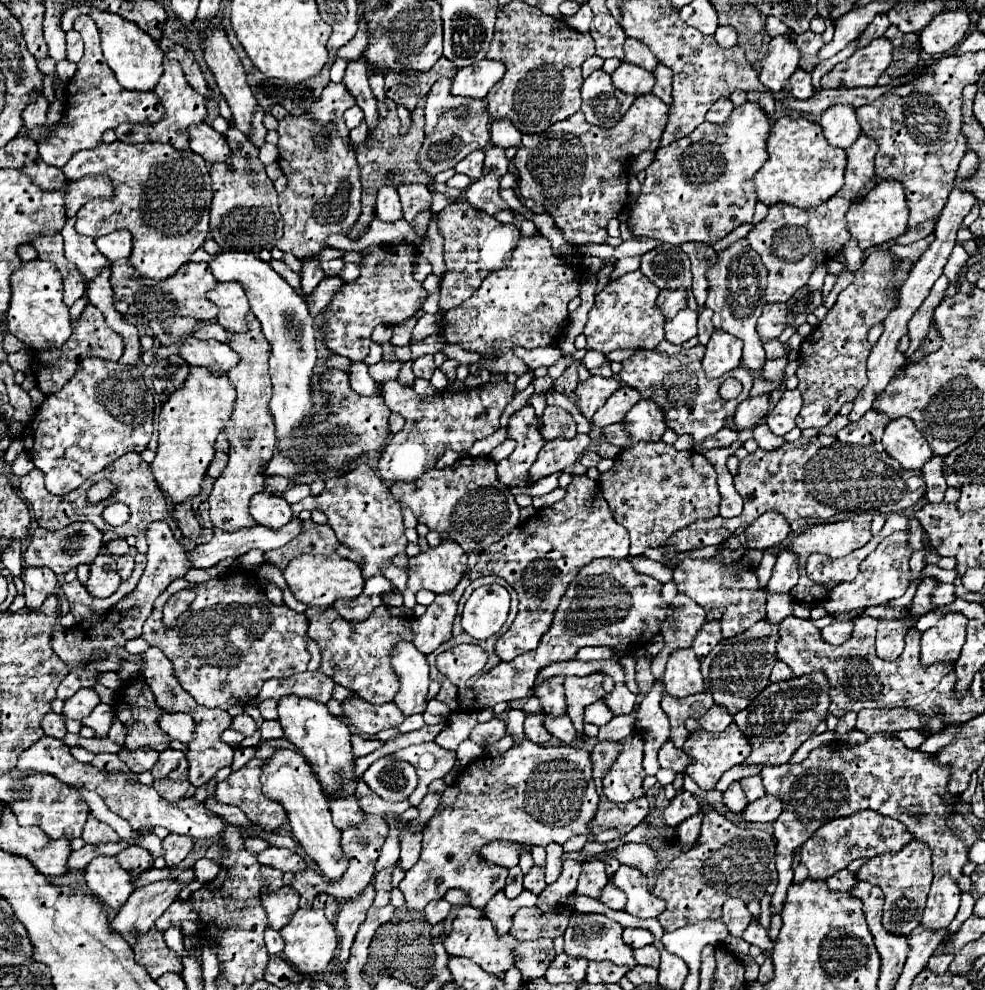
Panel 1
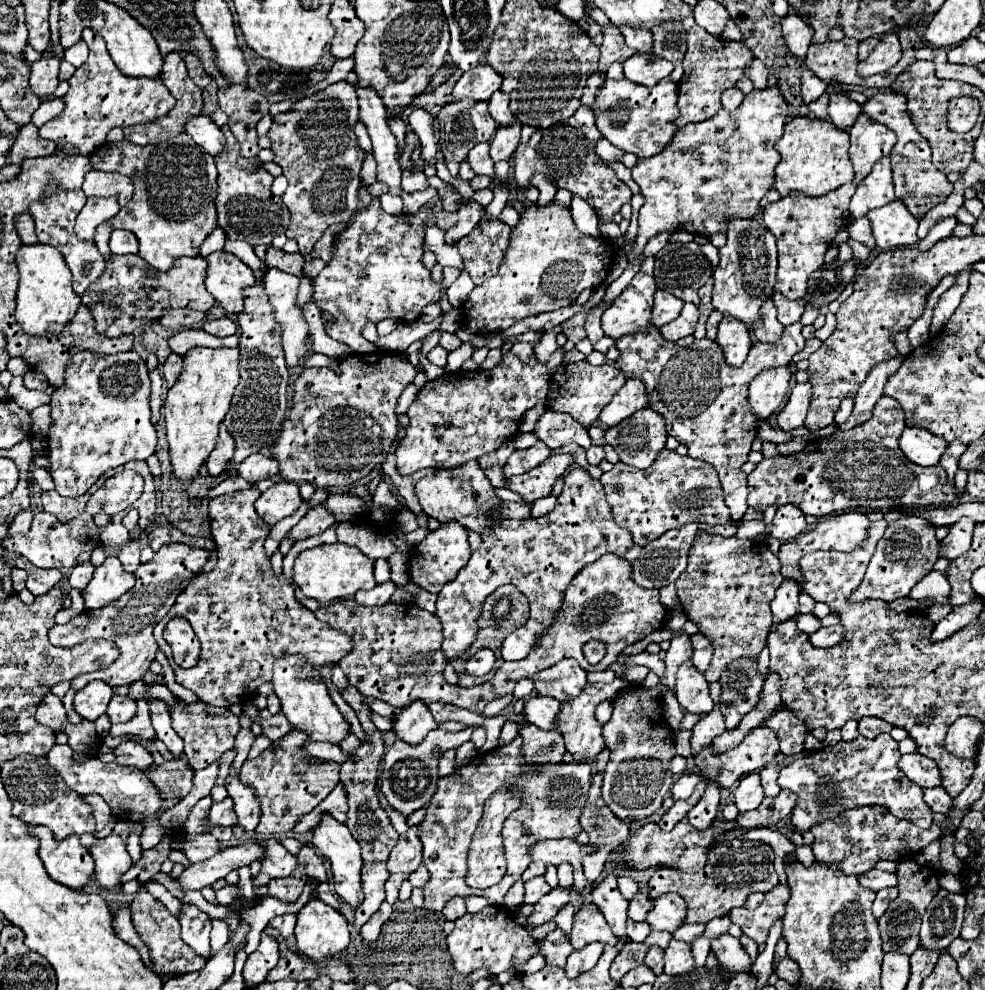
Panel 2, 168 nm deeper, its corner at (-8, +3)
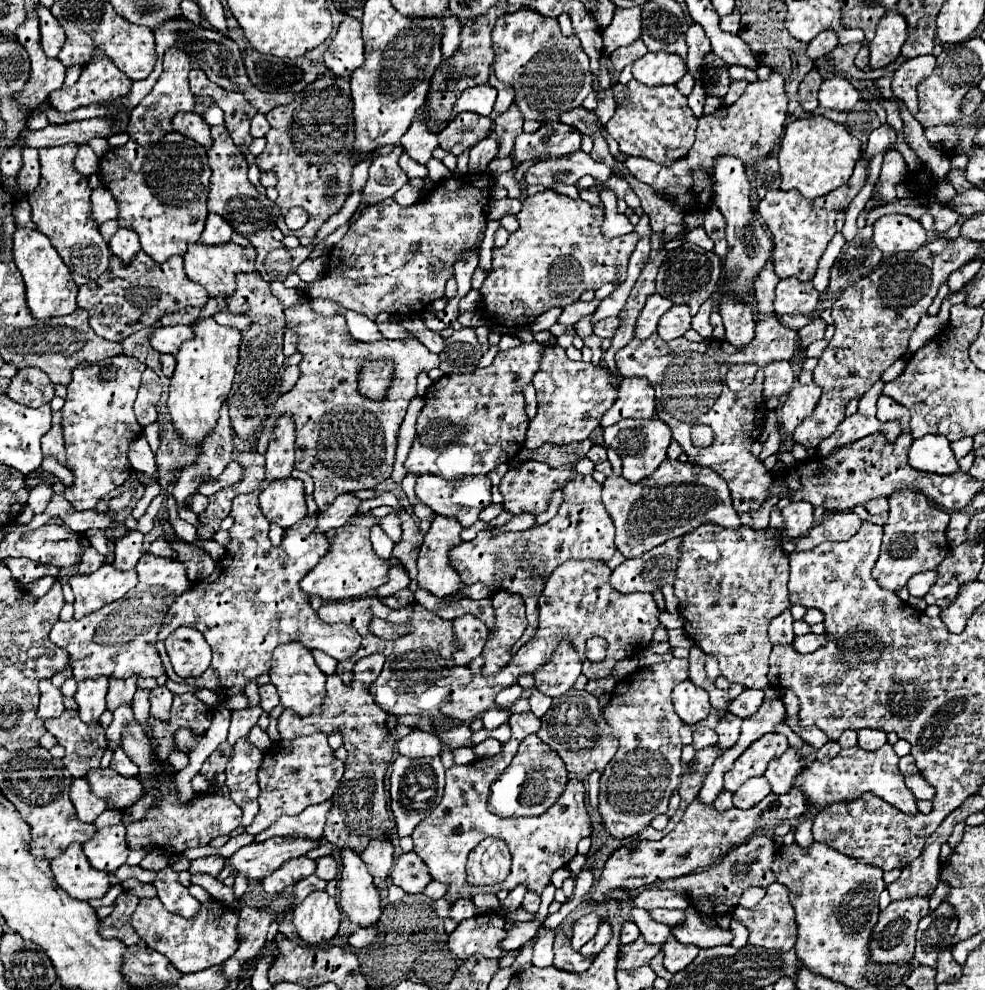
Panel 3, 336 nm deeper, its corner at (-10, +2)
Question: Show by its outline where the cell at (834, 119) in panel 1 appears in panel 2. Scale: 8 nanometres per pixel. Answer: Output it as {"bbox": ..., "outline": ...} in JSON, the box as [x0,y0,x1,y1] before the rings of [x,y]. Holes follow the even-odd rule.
{"bbox":[829,93,861,131],"outline":[[[835,93],[829,99],[829,119],[841,131],[849,131],[861,113],[861,105],[843,93]]]}

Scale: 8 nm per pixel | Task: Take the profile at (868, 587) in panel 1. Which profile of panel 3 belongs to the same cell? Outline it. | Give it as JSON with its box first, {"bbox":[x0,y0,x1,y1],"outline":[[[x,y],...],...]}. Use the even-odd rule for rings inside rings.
{"bbox":[873,490,949,590],"outline":[[[897,490],[889,500],[889,520],[883,526],[883,544],[881,556],[873,568],[873,578],[887,590],[901,590],[907,586],[907,580],[913,574],[935,570],[947,554],[945,530],[949,524],[949,514],[941,508],[935,508],[919,490]]]}

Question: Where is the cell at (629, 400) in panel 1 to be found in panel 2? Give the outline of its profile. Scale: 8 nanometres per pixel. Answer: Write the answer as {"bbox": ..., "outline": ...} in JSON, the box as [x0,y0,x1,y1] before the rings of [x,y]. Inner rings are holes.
{"bbox":[599,379,649,427],"outline":[[[629,379],[611,399],[611,403],[601,411],[599,419],[605,423],[605,427],[615,427],[623,419],[631,417],[635,411],[645,407],[649,407],[649,397],[647,397],[643,381]]]}

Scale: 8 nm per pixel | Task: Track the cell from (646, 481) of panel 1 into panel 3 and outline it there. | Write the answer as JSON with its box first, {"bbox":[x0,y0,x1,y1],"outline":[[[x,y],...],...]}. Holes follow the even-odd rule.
{"bbox":[603,458,741,558],"outline":[[[669,458],[663,460],[661,466],[649,478],[645,478],[643,482],[637,482],[637,484],[631,484],[621,476],[609,476],[603,484],[603,504],[615,524],[615,546],[625,558],[639,558],[647,550],[667,542],[669,538],[683,536],[689,530],[693,530],[705,522],[713,522],[713,524],[727,526],[727,528],[741,526],[741,520],[731,504],[729,488],[719,474],[715,474],[713,470],[701,468],[697,464],[691,464],[691,462],[679,462],[679,460],[669,460]]]}

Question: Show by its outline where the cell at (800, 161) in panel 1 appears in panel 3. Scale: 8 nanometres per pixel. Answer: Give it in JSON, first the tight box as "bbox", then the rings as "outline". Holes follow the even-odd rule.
{"bbox":[779,116,861,198],"outline":[[[825,116],[799,118],[787,124],[779,148],[781,190],[799,190],[805,198],[825,196],[843,186],[859,160],[861,142],[847,132],[843,124],[835,124]]]}

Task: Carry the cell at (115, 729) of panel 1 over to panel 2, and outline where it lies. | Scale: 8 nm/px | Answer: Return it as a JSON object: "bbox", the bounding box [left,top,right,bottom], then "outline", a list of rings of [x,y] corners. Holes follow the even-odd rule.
{"bbox":[107,695,137,723],"outline":[[[115,695],[107,709],[111,723],[127,723],[137,713],[137,703],[127,695]]]}

